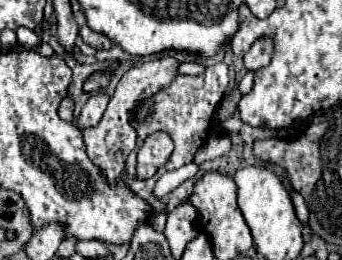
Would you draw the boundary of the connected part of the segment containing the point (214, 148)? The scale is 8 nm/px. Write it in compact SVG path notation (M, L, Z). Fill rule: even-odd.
M209 136L194 156L194 162L201 165L205 161L213 160L228 153L232 143L228 136Z

